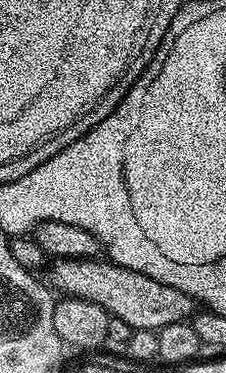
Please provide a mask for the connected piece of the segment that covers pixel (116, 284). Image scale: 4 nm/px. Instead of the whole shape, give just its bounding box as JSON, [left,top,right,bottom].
[51,258,198,332]

